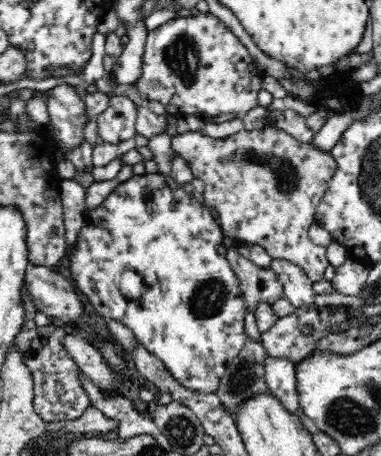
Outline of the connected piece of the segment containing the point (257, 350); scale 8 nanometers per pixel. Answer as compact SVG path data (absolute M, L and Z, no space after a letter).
M247 339L244 348L234 360L234 366L226 367L225 374L220 378L220 386L214 393L220 399L220 405L232 415L235 421L237 421L237 410L243 405L243 402L246 402L254 395L268 392L269 388L267 387L264 368L268 357L268 353L261 341Z

